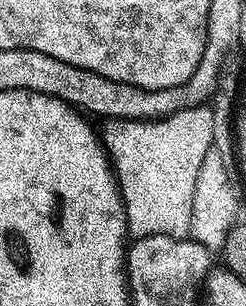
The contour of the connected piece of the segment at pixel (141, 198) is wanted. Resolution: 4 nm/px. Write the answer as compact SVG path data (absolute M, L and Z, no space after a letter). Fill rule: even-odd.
M212 107L184 109L163 119L115 119L105 126L104 146L122 190L127 232L134 239L153 235L187 238L192 225L196 173L200 173L204 153L214 146Z

